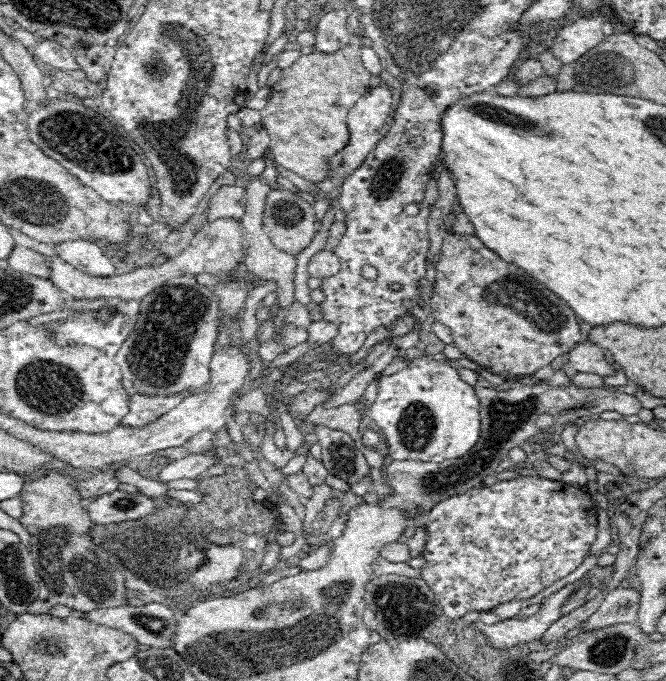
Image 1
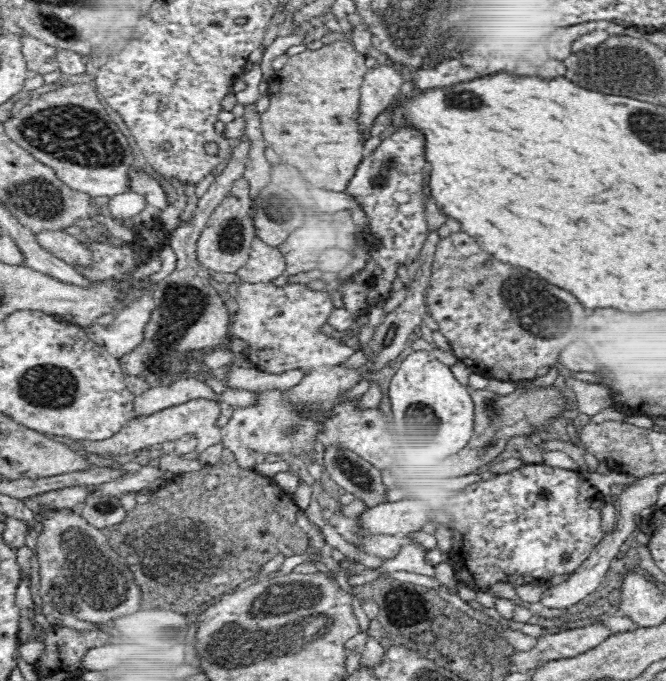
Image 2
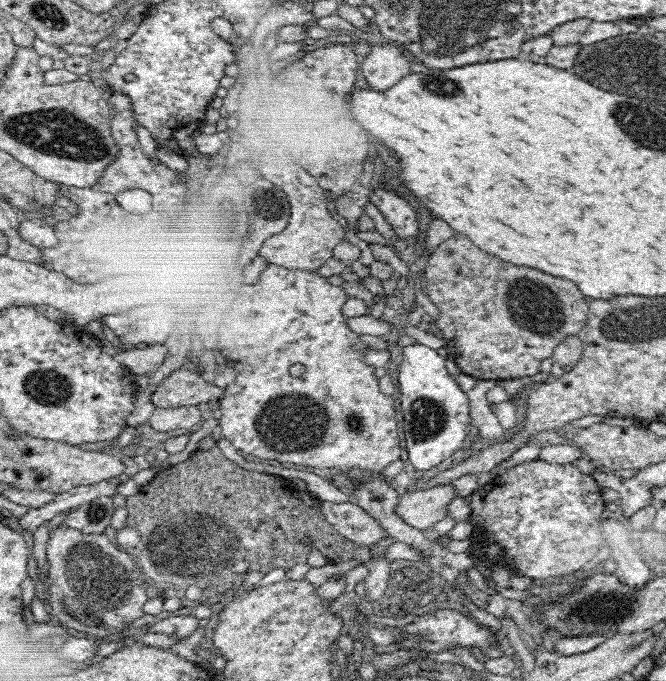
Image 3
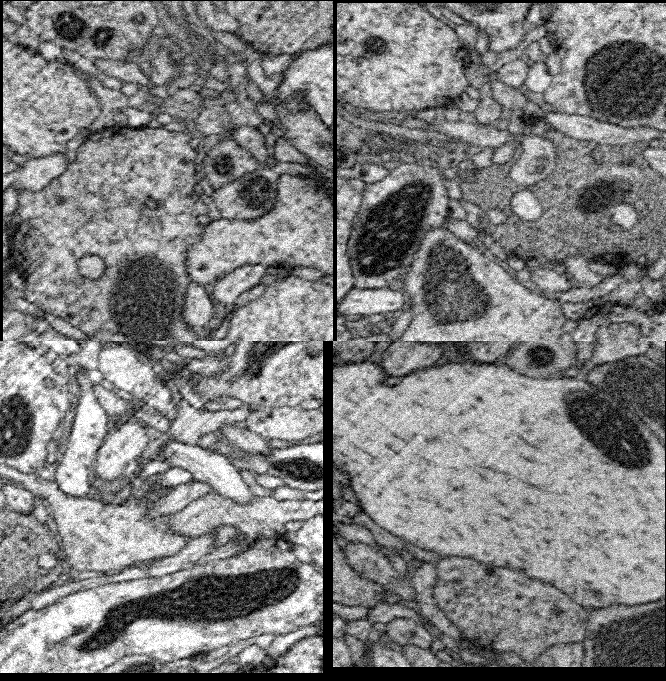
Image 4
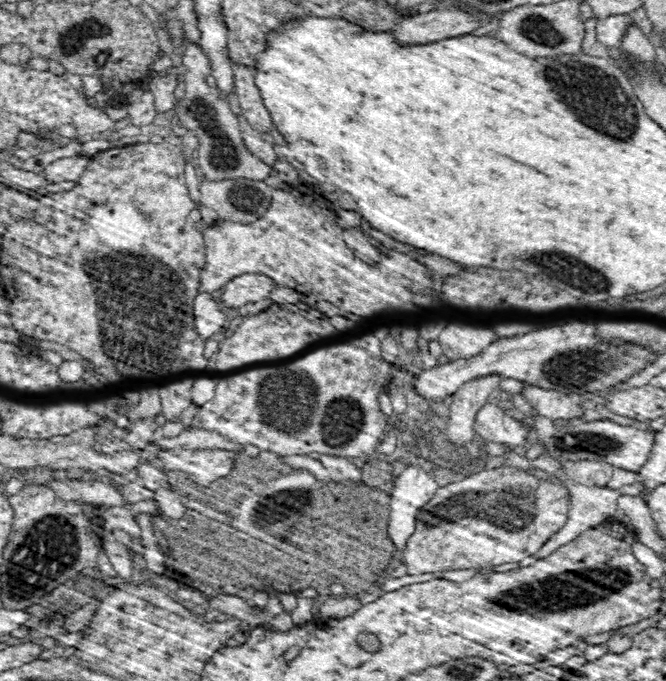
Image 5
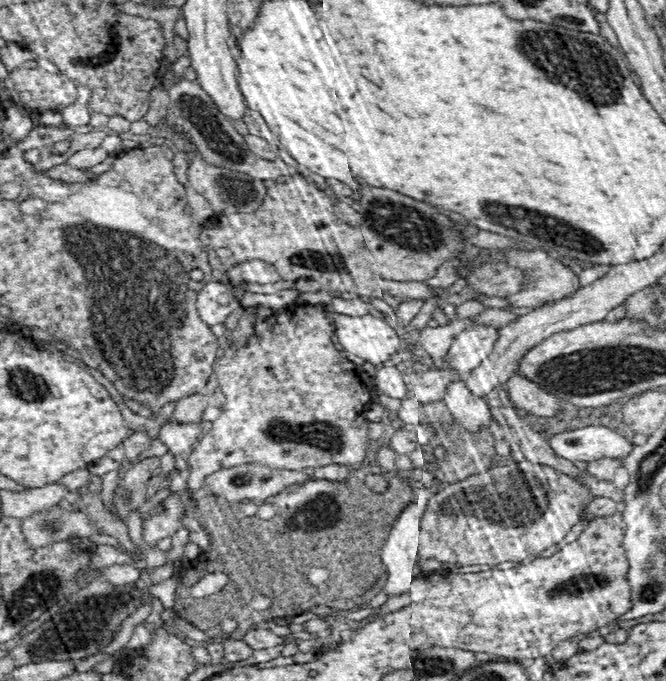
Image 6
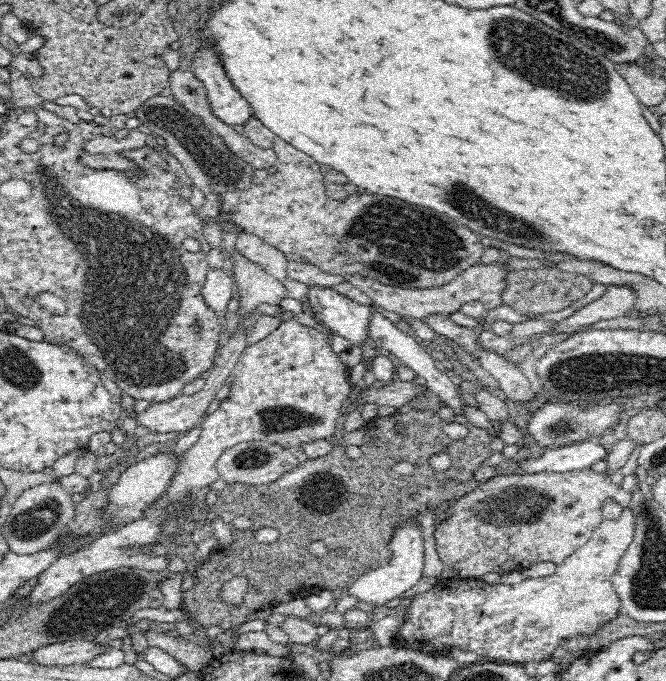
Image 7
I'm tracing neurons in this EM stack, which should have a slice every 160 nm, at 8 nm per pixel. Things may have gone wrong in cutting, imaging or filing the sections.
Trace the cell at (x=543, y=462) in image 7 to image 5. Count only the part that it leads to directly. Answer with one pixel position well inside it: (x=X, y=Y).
(x=621, y=447)

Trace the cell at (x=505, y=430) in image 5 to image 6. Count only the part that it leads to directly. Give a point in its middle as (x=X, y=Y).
(x=474, y=414)

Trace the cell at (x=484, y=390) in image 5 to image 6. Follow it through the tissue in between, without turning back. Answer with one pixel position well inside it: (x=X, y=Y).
(x=592, y=304)

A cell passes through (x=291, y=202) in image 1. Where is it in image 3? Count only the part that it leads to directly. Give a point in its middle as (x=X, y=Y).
(x=269, y=210)

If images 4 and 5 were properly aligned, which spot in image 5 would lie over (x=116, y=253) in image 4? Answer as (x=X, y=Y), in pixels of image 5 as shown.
(x=115, y=273)

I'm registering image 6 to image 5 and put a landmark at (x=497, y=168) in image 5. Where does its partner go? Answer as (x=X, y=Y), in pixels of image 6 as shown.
(x=494, y=137)

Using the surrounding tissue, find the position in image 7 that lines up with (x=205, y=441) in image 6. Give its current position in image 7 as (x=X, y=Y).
(x=204, y=430)

